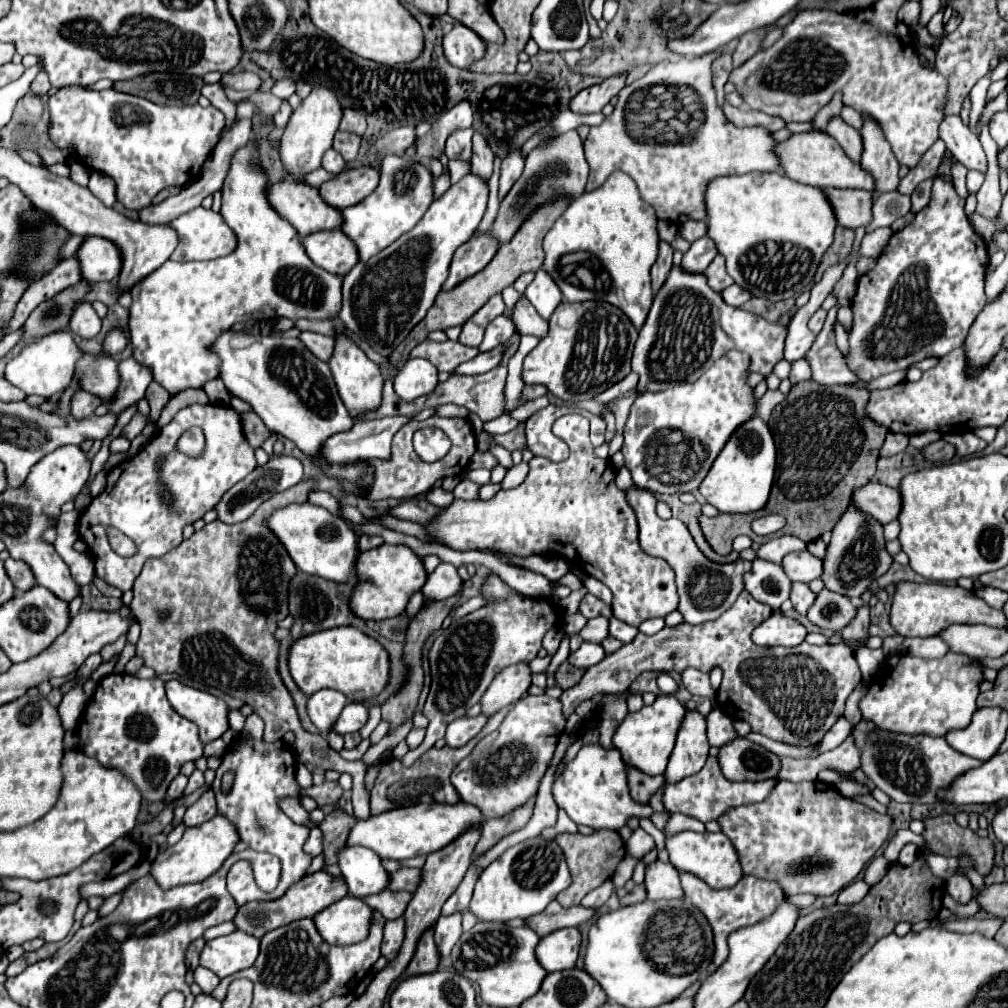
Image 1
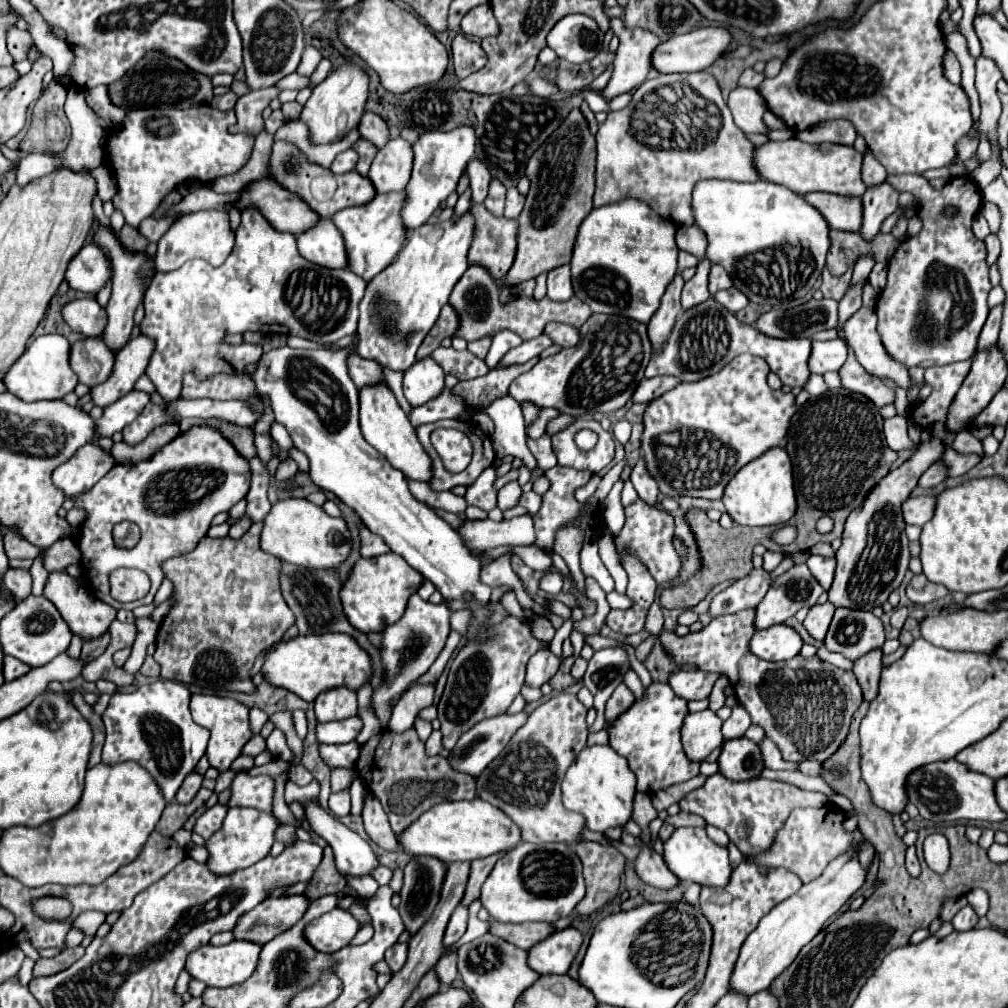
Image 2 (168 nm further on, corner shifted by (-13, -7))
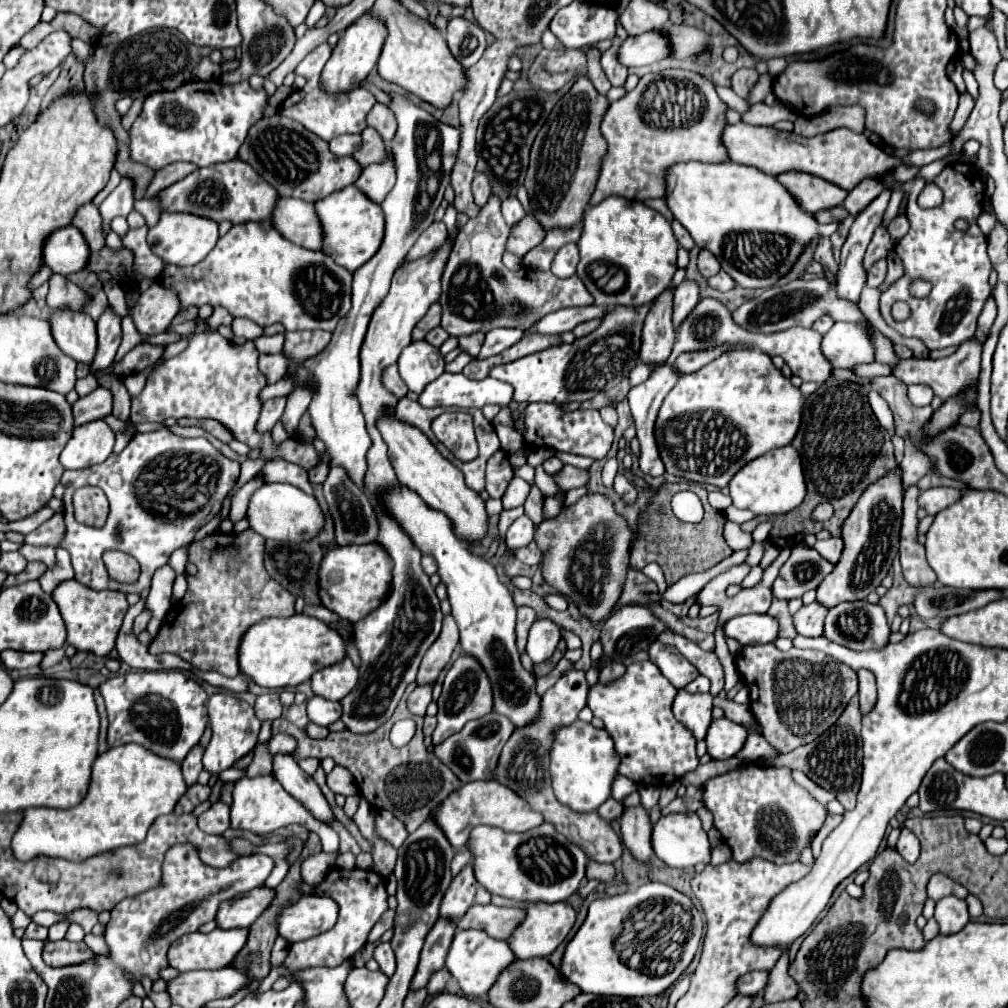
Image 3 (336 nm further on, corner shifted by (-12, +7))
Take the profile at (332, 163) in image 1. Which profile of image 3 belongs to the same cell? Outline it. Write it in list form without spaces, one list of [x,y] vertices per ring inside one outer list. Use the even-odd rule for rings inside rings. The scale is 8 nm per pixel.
[[[346,134],[346,136],[336,136],[330,140],[330,152],[334,156],[350,156],[360,148],[360,134]]]

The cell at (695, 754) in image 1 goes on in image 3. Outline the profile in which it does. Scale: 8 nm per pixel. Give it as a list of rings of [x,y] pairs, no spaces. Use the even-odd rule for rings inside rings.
[[[678,690],[672,710],[696,740],[704,740],[712,722],[712,694],[690,694]]]

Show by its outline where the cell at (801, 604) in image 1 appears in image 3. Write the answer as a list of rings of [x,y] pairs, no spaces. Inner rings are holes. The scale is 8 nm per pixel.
[[[812,602],[812,604],[802,606],[794,614],[794,626],[796,626],[798,634],[802,634],[802,636],[822,636],[822,626],[824,626],[826,614],[828,614],[828,608],[822,606],[820,602]]]

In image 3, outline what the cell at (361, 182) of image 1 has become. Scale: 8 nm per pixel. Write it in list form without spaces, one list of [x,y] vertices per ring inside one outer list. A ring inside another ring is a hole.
[[[280,114],[272,118],[262,118],[248,132],[246,142],[240,146],[240,160],[248,162],[258,174],[270,182],[280,196],[294,196],[306,202],[318,202],[344,186],[352,186],[360,174],[362,166],[352,158],[336,158],[330,154],[328,144],[308,132],[300,122],[284,118]]]

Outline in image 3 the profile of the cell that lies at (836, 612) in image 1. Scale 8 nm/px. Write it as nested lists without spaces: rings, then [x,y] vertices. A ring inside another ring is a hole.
[[[856,600],[828,610],[824,636],[850,650],[870,650],[888,642],[890,628],[880,604]]]

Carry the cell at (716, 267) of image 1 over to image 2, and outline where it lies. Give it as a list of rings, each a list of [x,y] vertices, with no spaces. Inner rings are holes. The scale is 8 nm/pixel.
[[[713,264],[711,272],[709,272],[709,292],[715,294],[715,292],[725,290],[729,286],[733,286],[733,282],[731,282],[729,274],[725,272],[725,268],[721,268],[719,264]]]

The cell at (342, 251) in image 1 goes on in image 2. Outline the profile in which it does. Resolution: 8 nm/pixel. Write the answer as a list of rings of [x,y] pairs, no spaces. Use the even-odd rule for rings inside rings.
[[[329,218],[317,220],[317,224],[297,236],[299,254],[325,268],[347,268],[347,252],[341,232]]]

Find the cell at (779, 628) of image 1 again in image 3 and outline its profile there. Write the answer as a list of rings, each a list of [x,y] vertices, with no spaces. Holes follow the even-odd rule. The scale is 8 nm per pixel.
[[[746,614],[726,622],[724,632],[740,644],[770,644],[778,638],[778,618],[770,614]]]

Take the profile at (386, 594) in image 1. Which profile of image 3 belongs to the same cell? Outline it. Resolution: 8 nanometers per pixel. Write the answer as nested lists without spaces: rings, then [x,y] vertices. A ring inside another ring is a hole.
[[[370,542],[370,544],[350,544],[340,546],[336,550],[330,550],[324,558],[324,566],[320,566],[320,598],[324,598],[324,606],[338,616],[350,620],[352,624],[364,618],[366,614],[374,612],[388,596],[390,584],[392,584],[392,558],[386,554],[382,544]]]

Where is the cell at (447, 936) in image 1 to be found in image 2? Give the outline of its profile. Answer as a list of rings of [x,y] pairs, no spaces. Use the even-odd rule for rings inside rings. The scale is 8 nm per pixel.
[[[451,952],[451,954],[443,956],[435,964],[435,972],[437,972],[437,978],[439,978],[441,986],[451,986],[457,978],[457,952]]]

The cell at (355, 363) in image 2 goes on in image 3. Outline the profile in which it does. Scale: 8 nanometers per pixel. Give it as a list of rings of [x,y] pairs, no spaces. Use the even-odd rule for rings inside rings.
[[[396,364],[384,368],[384,372],[382,372],[382,384],[384,384],[384,388],[390,390],[396,398],[404,398],[406,392],[408,392],[408,388],[406,388],[404,382],[402,382],[402,378],[398,376],[398,366],[396,366]]]

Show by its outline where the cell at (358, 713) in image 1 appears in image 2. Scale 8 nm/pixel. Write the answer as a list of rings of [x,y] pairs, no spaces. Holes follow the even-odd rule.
[[[359,716],[347,718],[347,720],[337,720],[337,722],[329,722],[329,724],[317,724],[317,740],[321,744],[345,744],[355,740],[355,736],[359,734],[363,722]]]

